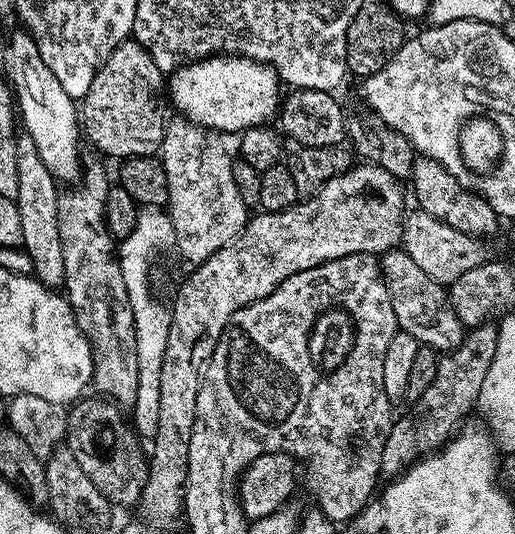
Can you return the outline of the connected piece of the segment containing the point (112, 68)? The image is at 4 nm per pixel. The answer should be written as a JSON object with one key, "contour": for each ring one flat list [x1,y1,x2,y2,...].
{"contour":[[122,41,116,51,108,55,96,79,92,79,88,95,80,98,80,129,85,140,107,158,129,159,157,154,167,124,162,117,162,93,164,97,164,72,156,67,150,52,139,41]]}

